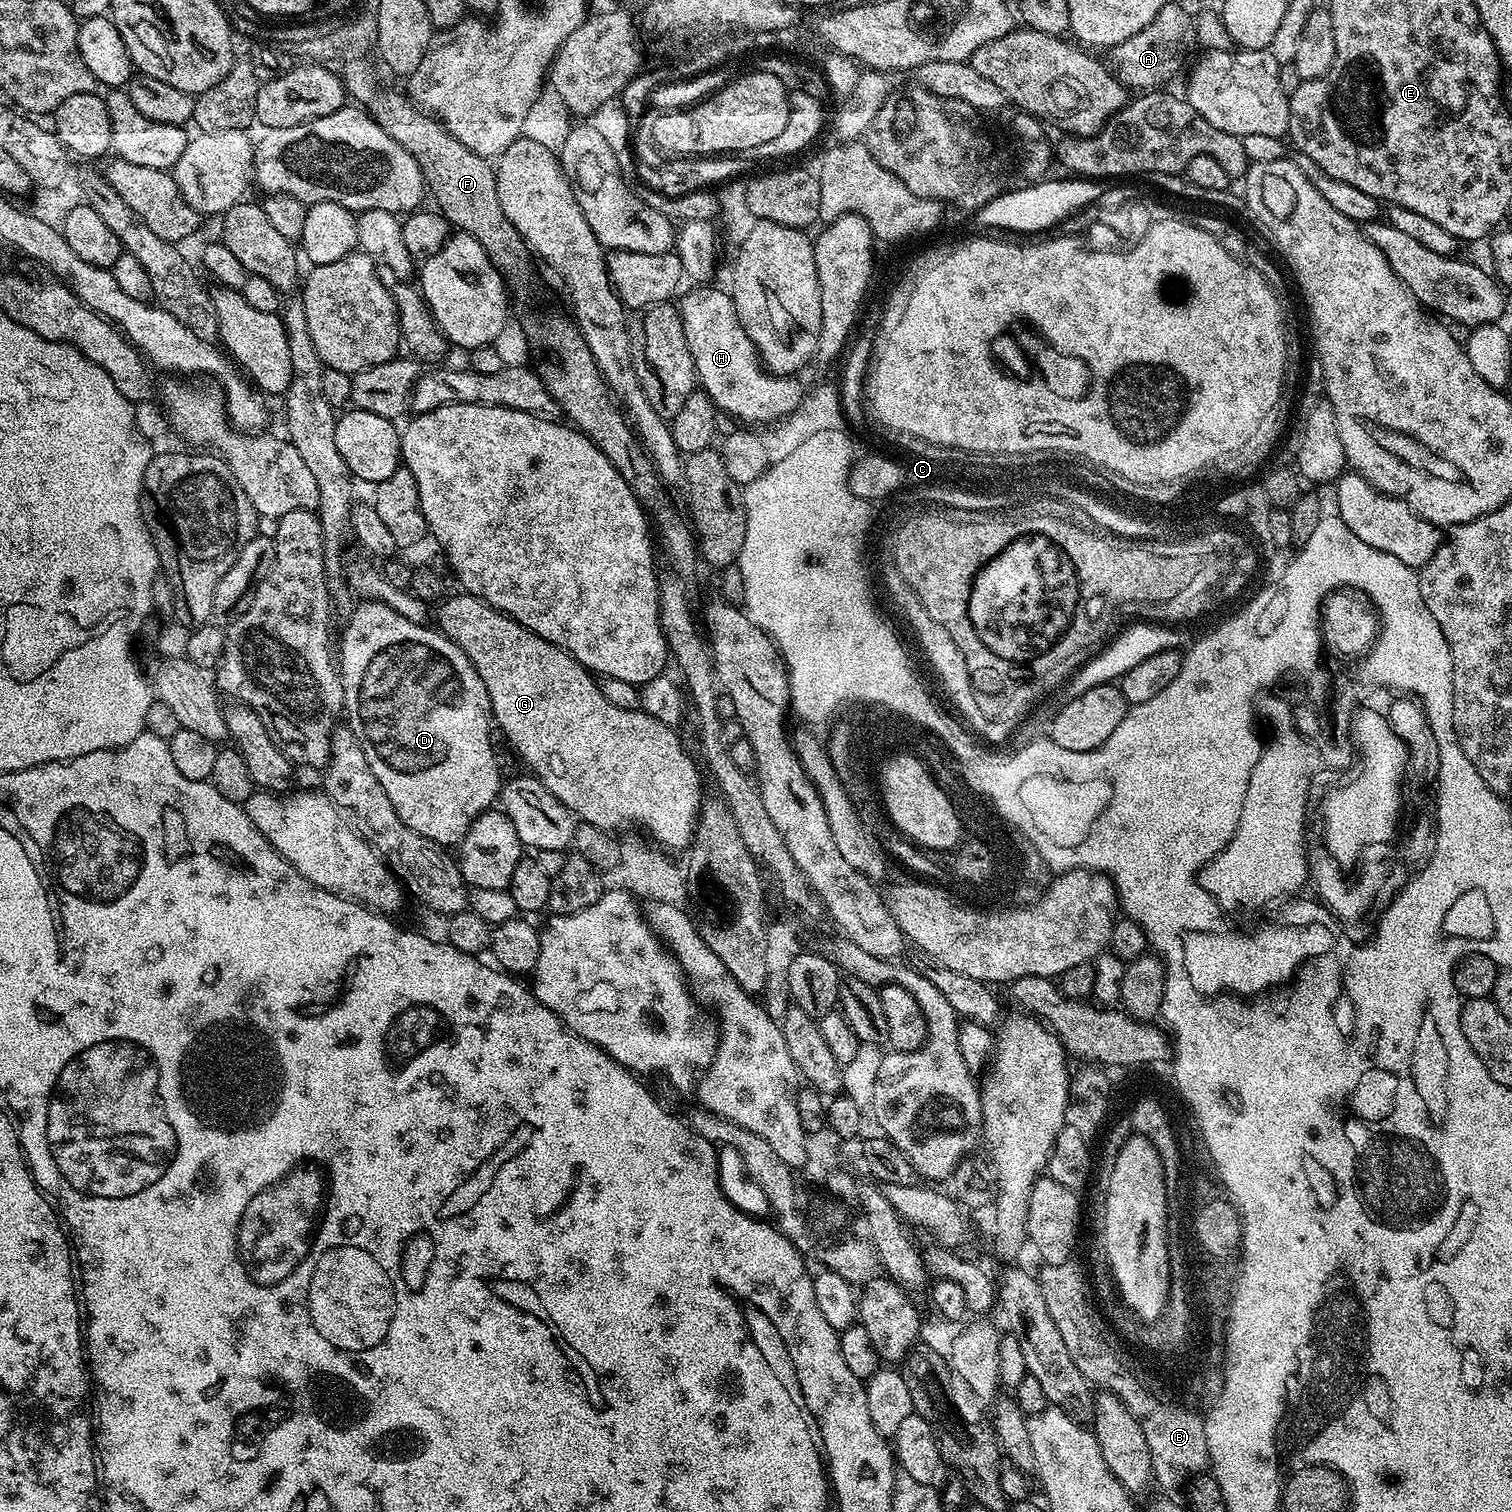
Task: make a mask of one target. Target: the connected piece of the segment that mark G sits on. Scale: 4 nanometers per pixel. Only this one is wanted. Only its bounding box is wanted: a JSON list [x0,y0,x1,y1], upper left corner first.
[435,594,702,849]

